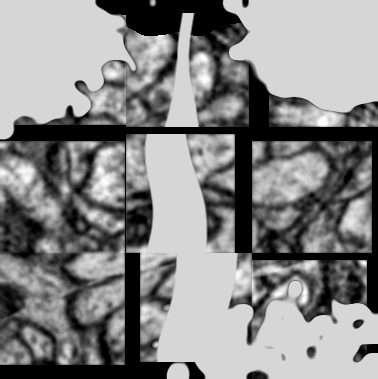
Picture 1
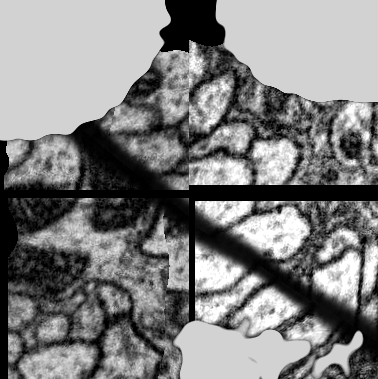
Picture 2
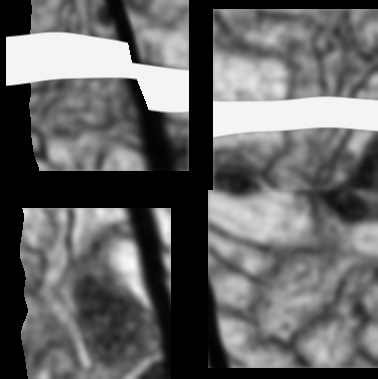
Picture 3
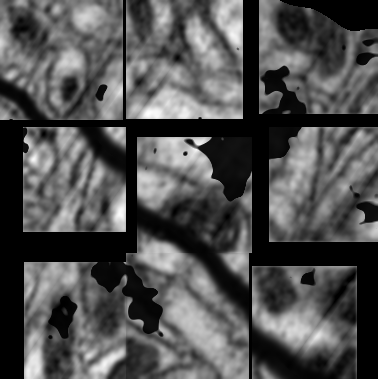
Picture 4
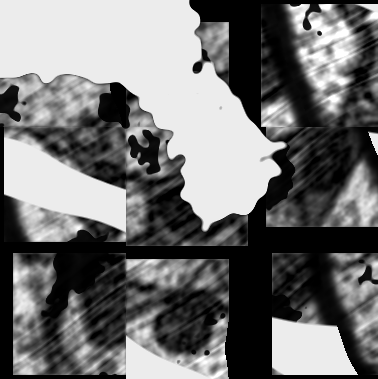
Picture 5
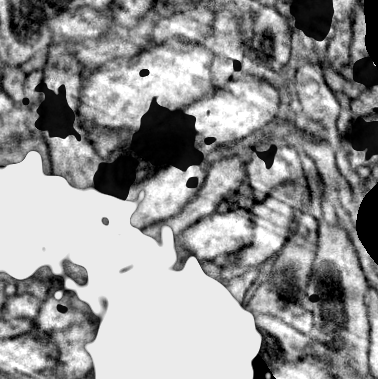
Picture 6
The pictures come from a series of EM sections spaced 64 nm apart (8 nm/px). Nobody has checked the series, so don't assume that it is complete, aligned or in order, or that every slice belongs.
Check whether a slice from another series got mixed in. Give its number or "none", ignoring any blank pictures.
5

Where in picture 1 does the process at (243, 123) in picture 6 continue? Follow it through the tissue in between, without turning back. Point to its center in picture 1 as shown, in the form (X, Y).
(280, 182)

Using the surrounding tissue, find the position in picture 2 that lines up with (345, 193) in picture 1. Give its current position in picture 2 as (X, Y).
(315, 256)

